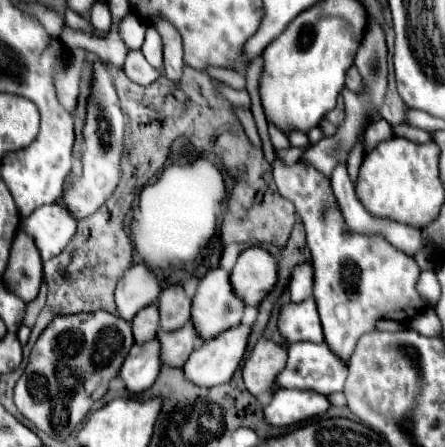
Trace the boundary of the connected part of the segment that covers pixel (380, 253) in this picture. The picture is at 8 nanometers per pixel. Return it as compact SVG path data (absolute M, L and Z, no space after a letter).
M275 159L273 165L273 177L277 183L279 193L293 201L299 217L305 223L305 231L307 231L307 247L313 255L313 263L315 263L315 301L317 301L317 309L321 315L321 323L323 323L323 333L325 333L325 343L329 345L329 349L341 359L341 361L349 361L351 353L353 353L353 345L357 343L357 339L369 331L375 329L375 321L377 319L391 319L401 323L401 317L405 317L405 321L411 321L423 307L423 299L419 297L419 293L415 291L415 283L419 279L419 265L413 257L405 255L399 249L393 249L393 245L389 245L383 237L377 235L355 235L345 227L345 221L341 217L341 211L337 207L335 195L331 193L331 181L317 173L313 167L307 167L303 163L295 163L295 165L285 165L279 159Z

